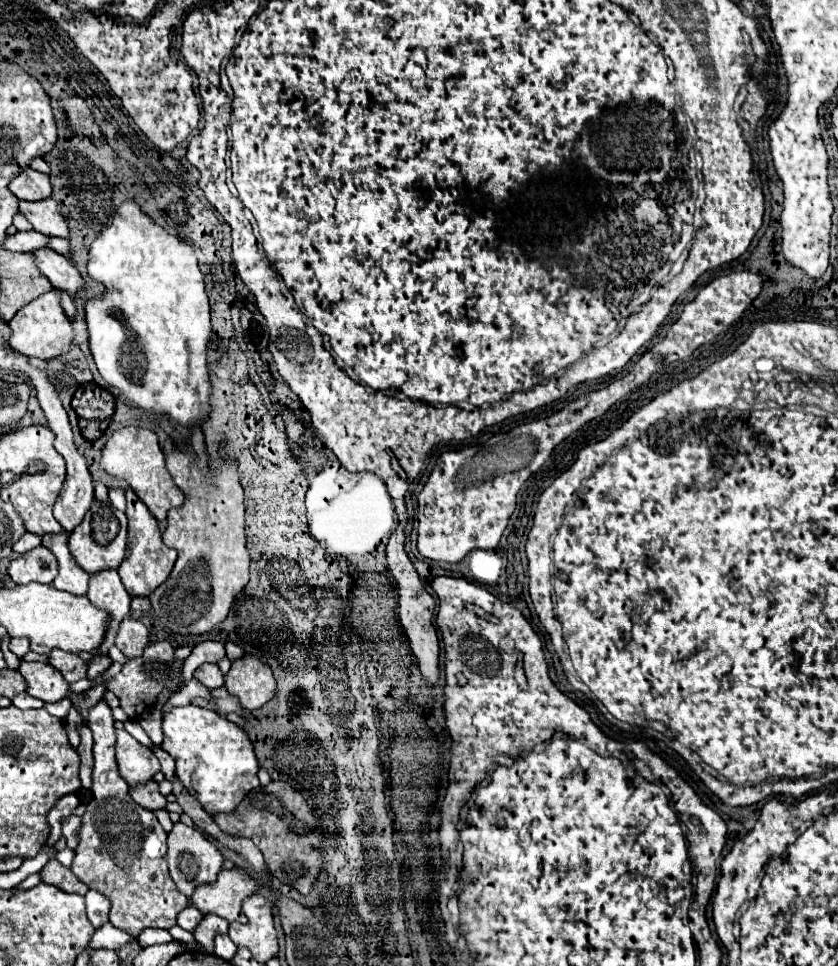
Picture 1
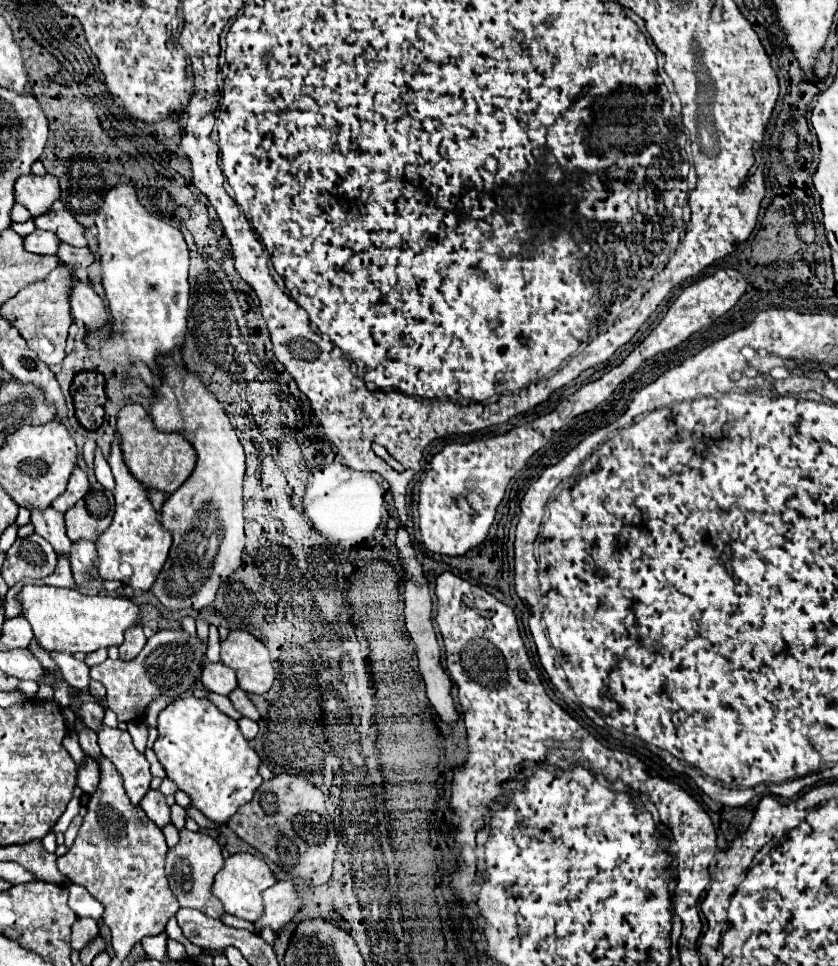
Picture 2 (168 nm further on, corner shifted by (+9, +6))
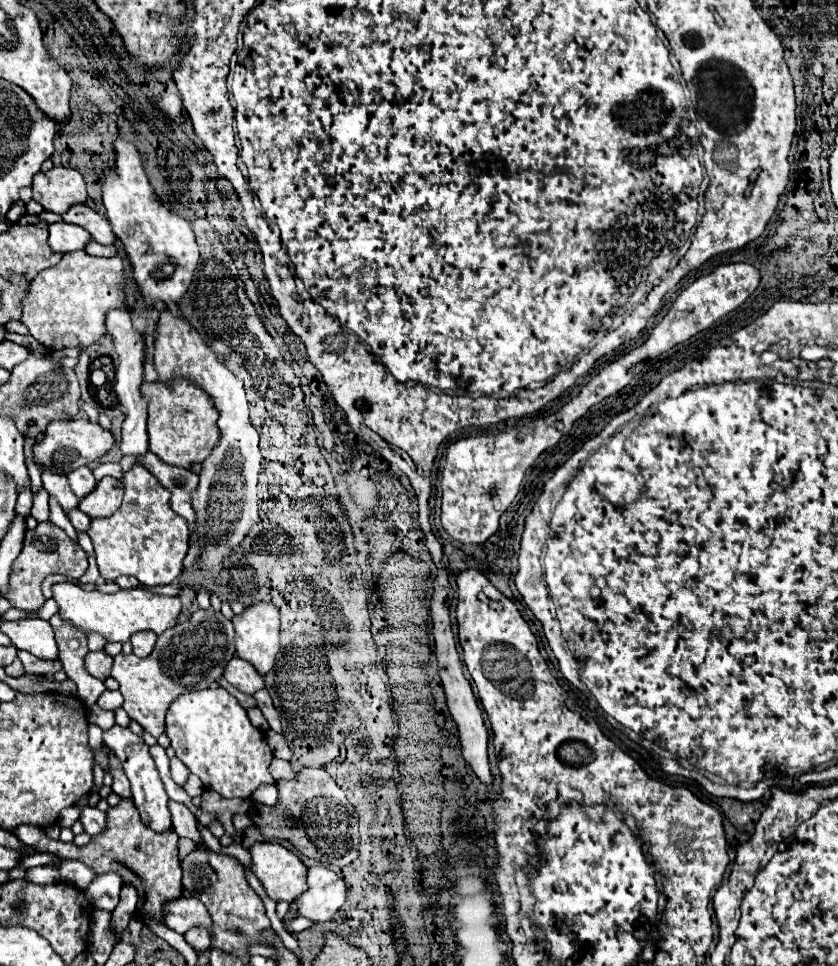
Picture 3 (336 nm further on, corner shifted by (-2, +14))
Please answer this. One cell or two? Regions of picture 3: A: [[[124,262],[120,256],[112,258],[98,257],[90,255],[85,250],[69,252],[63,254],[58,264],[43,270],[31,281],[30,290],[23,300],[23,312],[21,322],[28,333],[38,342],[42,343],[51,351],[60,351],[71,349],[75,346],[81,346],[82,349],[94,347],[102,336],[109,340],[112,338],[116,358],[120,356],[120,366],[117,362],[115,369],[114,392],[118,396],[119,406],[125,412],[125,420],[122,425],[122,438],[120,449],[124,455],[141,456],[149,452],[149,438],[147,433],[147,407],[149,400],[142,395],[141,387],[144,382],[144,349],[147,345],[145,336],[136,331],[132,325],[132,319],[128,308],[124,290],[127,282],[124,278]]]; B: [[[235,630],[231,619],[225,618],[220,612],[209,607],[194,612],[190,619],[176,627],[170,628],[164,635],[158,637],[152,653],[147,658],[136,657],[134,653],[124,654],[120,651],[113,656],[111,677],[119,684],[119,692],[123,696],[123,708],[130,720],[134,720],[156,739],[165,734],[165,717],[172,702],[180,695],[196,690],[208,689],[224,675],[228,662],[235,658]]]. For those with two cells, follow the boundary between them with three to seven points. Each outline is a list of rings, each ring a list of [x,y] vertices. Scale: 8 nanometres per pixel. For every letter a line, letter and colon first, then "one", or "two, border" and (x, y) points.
A: two, border (126, 309), (115, 308), (106, 315), (104, 322), (108, 337)
B: one

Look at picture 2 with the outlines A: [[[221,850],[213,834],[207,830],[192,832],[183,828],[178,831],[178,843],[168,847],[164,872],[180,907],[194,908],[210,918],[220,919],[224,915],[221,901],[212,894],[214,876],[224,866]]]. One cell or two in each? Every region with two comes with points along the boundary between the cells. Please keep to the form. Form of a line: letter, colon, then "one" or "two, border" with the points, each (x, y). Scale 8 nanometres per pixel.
A: one

